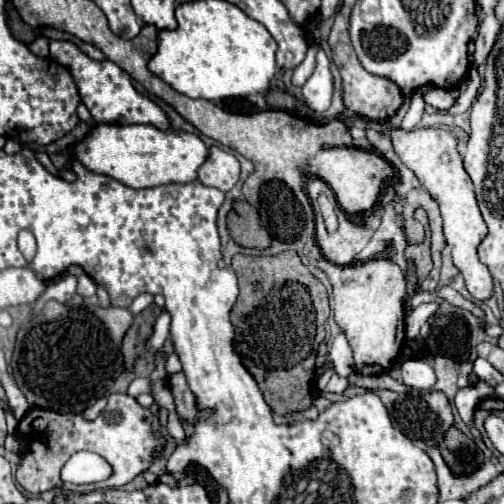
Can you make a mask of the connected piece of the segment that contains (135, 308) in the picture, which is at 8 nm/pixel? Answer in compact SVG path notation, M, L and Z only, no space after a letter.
M142 293L142 295L138 295L134 301L132 301L132 305L128 307L134 315L138 315L142 309L146 309L148 305L152 303L152 295L150 293Z

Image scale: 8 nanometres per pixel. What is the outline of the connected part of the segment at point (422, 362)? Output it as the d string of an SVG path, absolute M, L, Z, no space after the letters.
M410 357L402 363L402 379L406 385L418 391L430 391L436 383L436 373L424 357Z

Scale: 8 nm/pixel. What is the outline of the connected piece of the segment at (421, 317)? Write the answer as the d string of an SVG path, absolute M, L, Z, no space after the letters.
M436 301L424 303L424 305L416 307L416 309L412 309L412 311L406 315L406 335L416 335L418 329L420 329L420 325L422 325L424 321L428 321L432 315L436 315L438 311L440 311L440 305L438 305Z

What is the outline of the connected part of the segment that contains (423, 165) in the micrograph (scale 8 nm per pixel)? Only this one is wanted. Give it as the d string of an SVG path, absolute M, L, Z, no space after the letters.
M406 98L404 103L396 111L394 117L388 119L390 123L390 139L394 145L396 155L400 161L414 171L414 175L420 179L422 187L432 195L432 199L440 205L440 213L444 219L444 237L446 245L450 247L454 267L464 275L466 279L466 289L474 299L486 301L492 295L492 277L486 265L478 261L476 247L486 235L486 223L480 215L476 197L474 197L474 187L470 183L468 173L462 167L462 157L456 151L456 139L444 129L432 129L432 127L422 127L422 129L400 129L400 123L410 107L410 99Z

